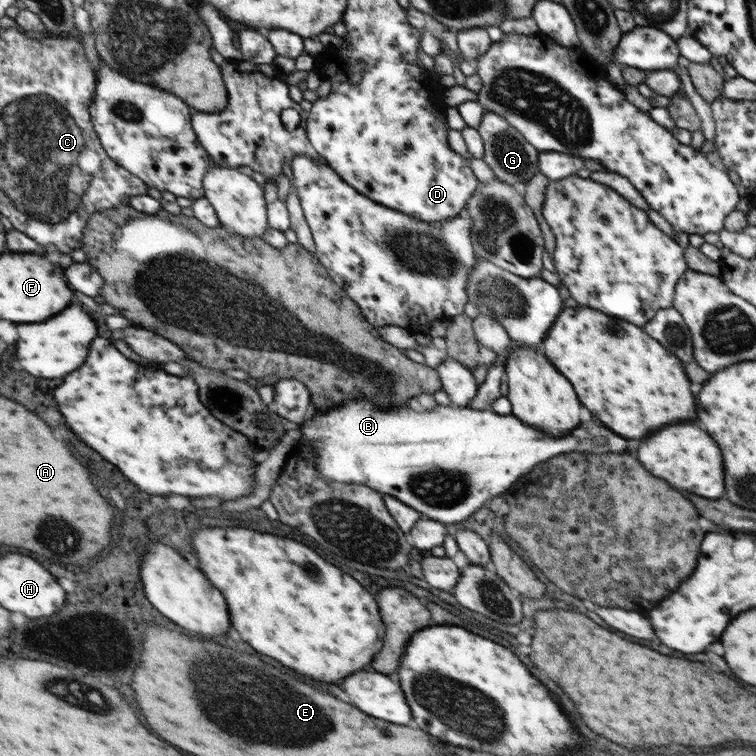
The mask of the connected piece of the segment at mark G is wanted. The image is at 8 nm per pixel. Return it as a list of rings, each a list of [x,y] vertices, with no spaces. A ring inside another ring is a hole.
[[[489,111],[484,113],[476,128],[483,144],[481,160],[493,171],[495,178],[509,185],[515,182],[528,182],[534,174],[534,166],[538,166],[538,150],[529,145],[514,129],[503,117]]]

